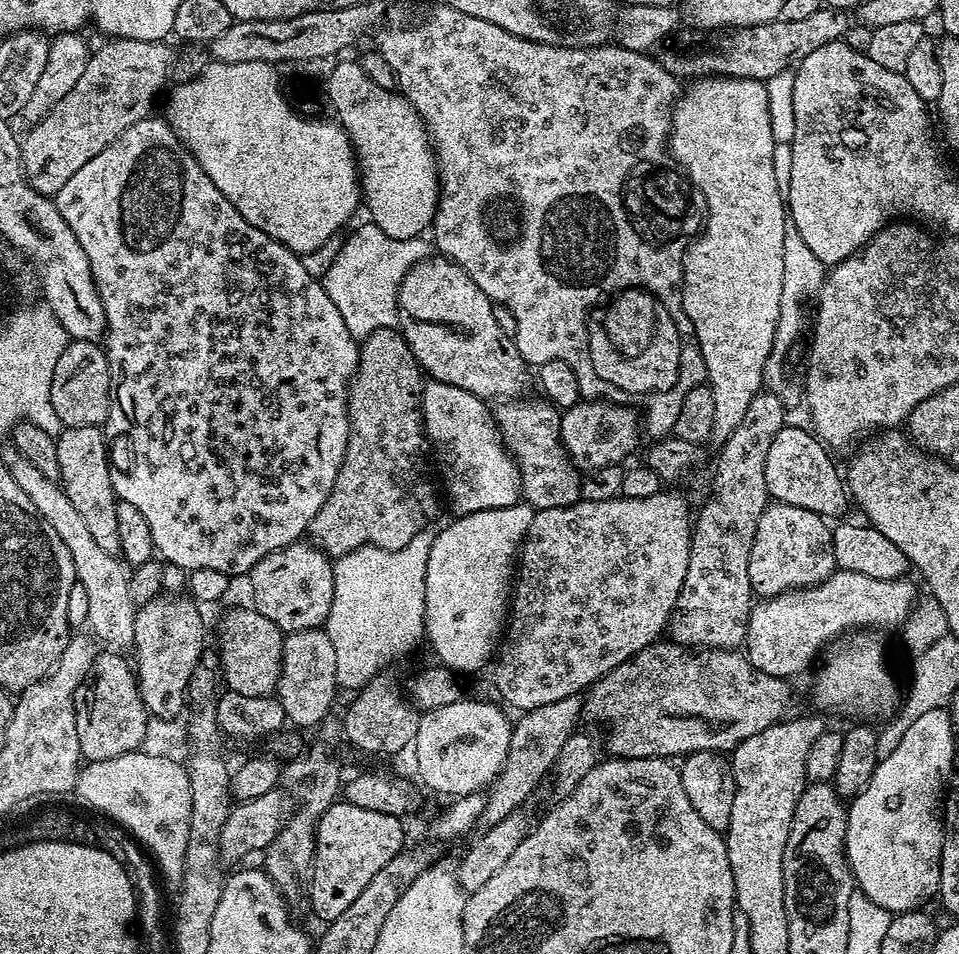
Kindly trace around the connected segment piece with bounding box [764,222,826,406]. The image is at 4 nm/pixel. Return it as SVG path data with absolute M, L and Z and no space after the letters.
M792 223L786 226L786 242L784 243L784 253L782 254L782 306L778 314L778 330L774 330L774 346L770 350L770 358L766 358L768 368L768 380L764 383L764 388L772 384L767 390L774 395L779 396L785 405L792 406L795 400L798 400L798 392L792 389L792 384L784 375L788 372L788 355L792 352L792 347L796 344L796 339L800 336L800 331L804 328L804 300L810 296L815 297L819 293L821 286L824 284L826 275L826 266L802 242L802 238L796 233L796 227Z

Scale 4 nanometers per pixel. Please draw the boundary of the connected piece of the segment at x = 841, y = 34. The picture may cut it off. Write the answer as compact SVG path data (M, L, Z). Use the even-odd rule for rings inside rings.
M825 6L810 14L810 18L794 22L779 19L749 28L681 31L663 49L665 52L659 53L658 59L660 65L677 78L733 76L766 82L774 78L774 74L795 69L796 65L804 61L806 54L814 54L814 50L822 46L843 41L853 25L853 17L847 11Z

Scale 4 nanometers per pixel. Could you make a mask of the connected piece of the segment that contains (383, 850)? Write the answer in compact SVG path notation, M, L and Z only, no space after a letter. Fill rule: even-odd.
M347 802L331 804L316 827L316 857L312 860L306 900L321 922L338 918L366 890L370 878L405 847L401 817L378 814L350 806Z

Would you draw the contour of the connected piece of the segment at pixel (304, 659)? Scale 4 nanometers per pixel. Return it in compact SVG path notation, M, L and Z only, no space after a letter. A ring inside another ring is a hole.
M311 628L285 635L282 650L282 670L275 695L284 711L285 721L300 728L312 728L329 719L338 685L334 670L334 642L330 642L324 628Z

